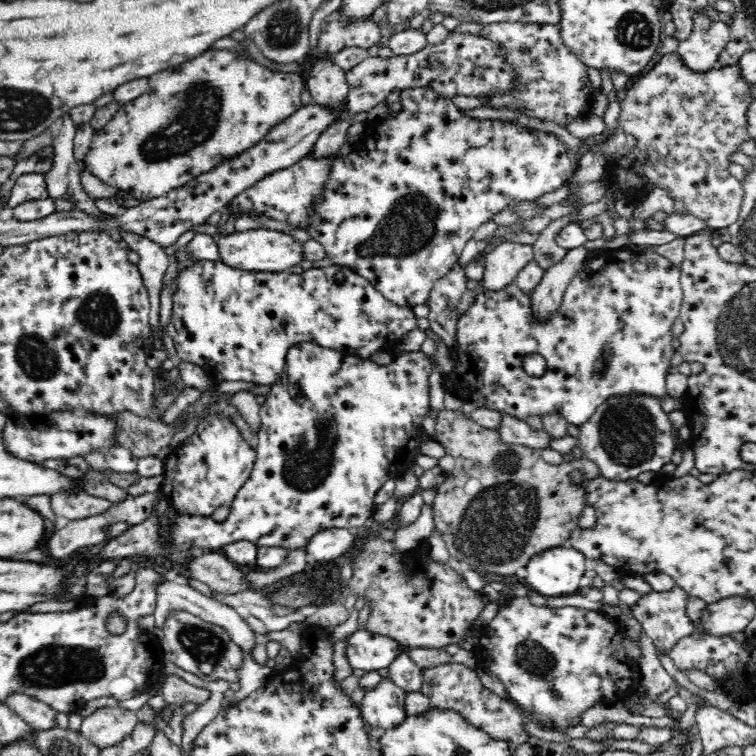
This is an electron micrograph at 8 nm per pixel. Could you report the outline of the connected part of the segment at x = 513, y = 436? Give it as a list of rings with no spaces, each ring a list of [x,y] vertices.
[[[501,414],[499,435],[502,442],[520,444],[535,449],[548,448],[550,442],[554,440],[544,428],[532,429],[526,420],[516,418],[511,414]]]

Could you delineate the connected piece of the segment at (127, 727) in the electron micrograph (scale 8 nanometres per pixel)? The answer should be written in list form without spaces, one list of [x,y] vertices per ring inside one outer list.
[[[111,702],[86,716],[78,732],[90,743],[103,749],[128,738],[138,724],[134,711],[120,707],[117,702]]]

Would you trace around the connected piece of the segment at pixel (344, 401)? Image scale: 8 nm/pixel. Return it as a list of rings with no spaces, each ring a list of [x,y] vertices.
[[[308,342],[291,347],[287,354],[282,378],[271,386],[271,390],[260,405],[260,426],[259,432],[256,434],[258,442],[255,448],[256,458],[253,469],[249,479],[245,482],[246,484],[240,488],[236,498],[234,498],[227,519],[222,523],[217,523],[212,517],[196,517],[196,515],[188,516],[178,513],[171,526],[173,528],[171,532],[173,534],[171,552],[180,552],[180,550],[188,550],[188,548],[193,547],[199,547],[203,551],[220,551],[220,548],[226,546],[226,544],[232,544],[239,540],[250,541],[258,547],[276,546],[291,551],[304,547],[312,536],[320,530],[345,528],[356,531],[360,526],[367,525],[368,520],[372,521],[376,494],[386,484],[387,480],[395,479],[404,470],[413,466],[416,455],[419,453],[418,446],[425,441],[422,423],[432,409],[429,401],[429,387],[433,365],[431,357],[422,350],[404,353],[394,351],[394,358],[392,358],[390,364],[380,365],[370,359],[345,355],[330,348],[308,344]]]

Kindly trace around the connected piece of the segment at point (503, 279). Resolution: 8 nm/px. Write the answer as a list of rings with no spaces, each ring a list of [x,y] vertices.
[[[498,244],[486,255],[482,287],[485,292],[500,292],[515,283],[516,276],[533,261],[533,246],[526,244]]]

